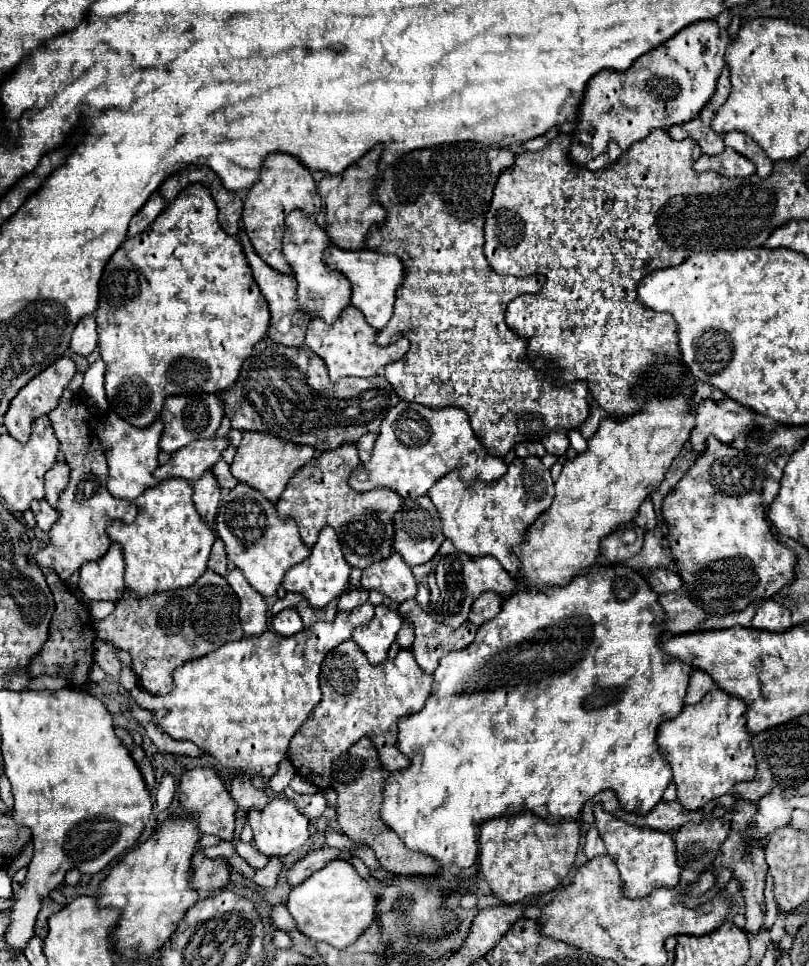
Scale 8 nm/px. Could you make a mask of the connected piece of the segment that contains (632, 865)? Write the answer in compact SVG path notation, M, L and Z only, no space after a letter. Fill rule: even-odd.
M601 804L593 806L595 812L595 826L607 846L607 854L613 858L621 872L621 880L625 886L627 898L645 898L655 888L661 886L677 886L679 884L679 866L675 858L675 844L673 838L665 832L657 832L653 828L639 828L623 822L621 818L613 818L609 812L603 810Z

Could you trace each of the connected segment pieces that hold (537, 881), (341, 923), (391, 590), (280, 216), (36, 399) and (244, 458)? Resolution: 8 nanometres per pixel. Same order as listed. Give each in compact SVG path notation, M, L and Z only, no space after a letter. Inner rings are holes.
M533 812L491 818L483 822L479 830L479 868L493 894L503 902L519 902L531 894L555 890L575 862L581 836L577 820L559 820L551 824Z
M333 860L291 890L287 910L295 918L299 930L315 942L347 948L353 940L357 940L357 936L361 936L361 932L365 932L365 928L371 926L375 918L375 904L377 894L357 874L355 866L347 860Z
M393 552L389 558L371 564L363 570L361 586L367 590L377 590L389 596L395 604L401 604L417 594L417 582L411 568Z
M283 152L269 154L263 162L259 182L247 194L241 222L261 260L269 264L269 256L271 256L271 268L277 268L283 274L293 274L289 262L285 260L285 254L281 252L281 238L283 238L283 222L295 208L305 210L307 214L313 214L315 210L321 208L321 196L317 194L313 174L299 158L291 154L283 154Z
M63 356L63 358L55 360L45 372L37 374L25 388L21 388L21 392L13 398L13 404L9 404L9 410L5 414L5 428L9 430L9 434L25 444L31 436L33 420L43 414L49 414L57 406L57 402L59 402L63 390L67 388L67 384L71 382L73 374L75 374L75 362L71 358Z
M243 432L243 440L237 448L235 460L231 464L231 474L239 480L249 484L251 488L257 488L265 498L271 502L277 502L279 496L283 494L289 478L311 458L315 458L317 450L309 446L299 446L299 444L289 444L277 436L265 434L265 432Z

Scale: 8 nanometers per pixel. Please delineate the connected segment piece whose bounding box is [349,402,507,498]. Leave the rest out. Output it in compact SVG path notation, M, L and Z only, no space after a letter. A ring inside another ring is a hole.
M399 402L389 410L381 424L371 460L353 470L349 484L357 492L391 488L403 498L419 498L425 496L429 488L453 468L459 468L461 480L465 482L491 482L499 480L507 472L503 458L489 456L489 452L485 452L469 424L469 414L463 408L449 406L433 410L413 402Z

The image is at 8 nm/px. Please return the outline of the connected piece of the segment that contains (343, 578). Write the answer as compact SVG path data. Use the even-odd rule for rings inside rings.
M323 528L317 544L311 550L311 556L307 560L303 560L301 564L293 566L285 574L283 588L291 590L291 592L301 592L313 608L323 608L331 600L337 600L349 588L349 574L351 574L351 566L347 564L343 552L341 552L337 534L333 532L333 528Z

